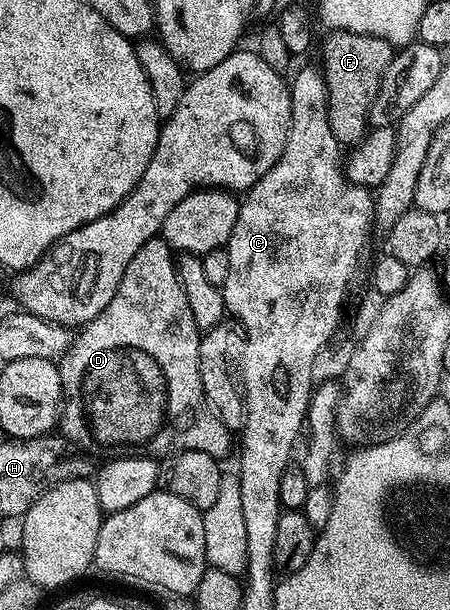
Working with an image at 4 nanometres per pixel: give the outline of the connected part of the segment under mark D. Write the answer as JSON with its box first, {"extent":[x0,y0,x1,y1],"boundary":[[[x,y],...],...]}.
{"extent":[58,237,232,461],"boundary":[[[162,237],[145,241],[133,253],[133,261],[129,261],[121,285],[113,293],[113,301],[93,321],[74,332],[71,343],[58,360],[63,386],[58,426],[63,438],[88,456],[121,459],[125,455],[163,457],[176,451],[200,451],[223,461],[230,451],[232,454],[232,428],[226,427],[208,409],[203,398],[199,372],[201,332],[193,321],[189,301],[185,301],[185,289],[181,289],[181,281],[175,275],[175,260],[173,248]]]}

